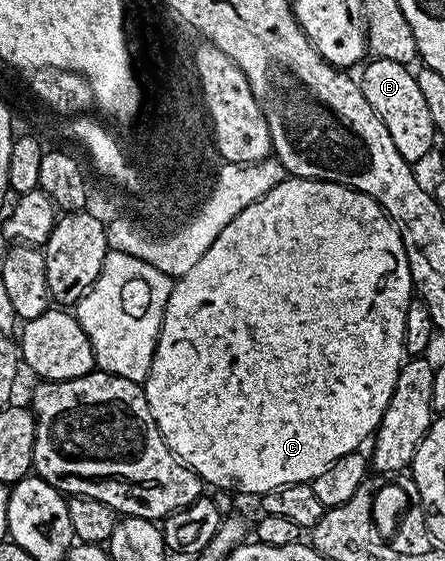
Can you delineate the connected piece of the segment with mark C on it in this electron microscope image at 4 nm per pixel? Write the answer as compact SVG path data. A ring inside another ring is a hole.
M284 179L281 185L269 189L265 197L237 213L229 225L218 228L216 235L219 236L212 243L206 244L205 257L182 279L174 280L147 382L142 388L161 437L185 466L198 473L204 484L240 491L243 497L261 497L281 485L310 483L317 473L337 461L337 457L360 450L362 443L366 439L368 442L379 430L379 422L397 385L399 369L405 362L406 311L413 300L409 261L399 231L379 204L352 187L320 179Z

